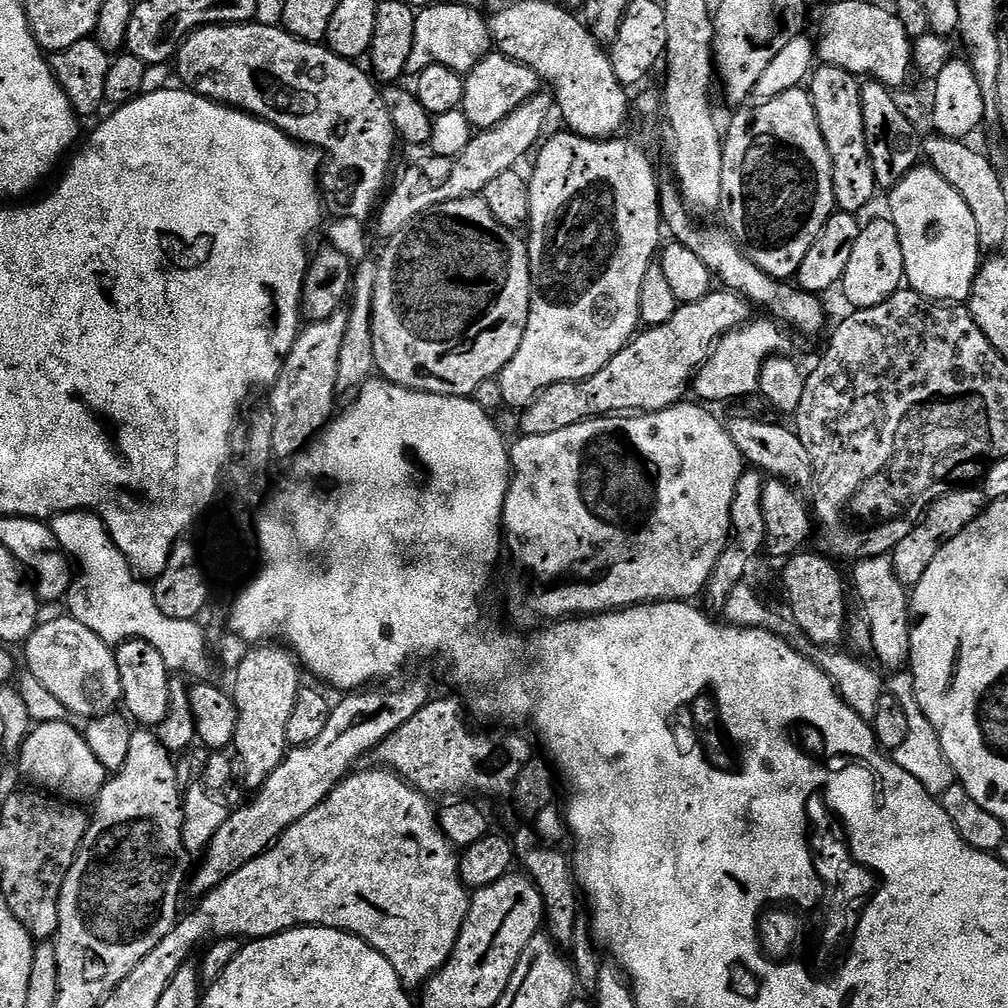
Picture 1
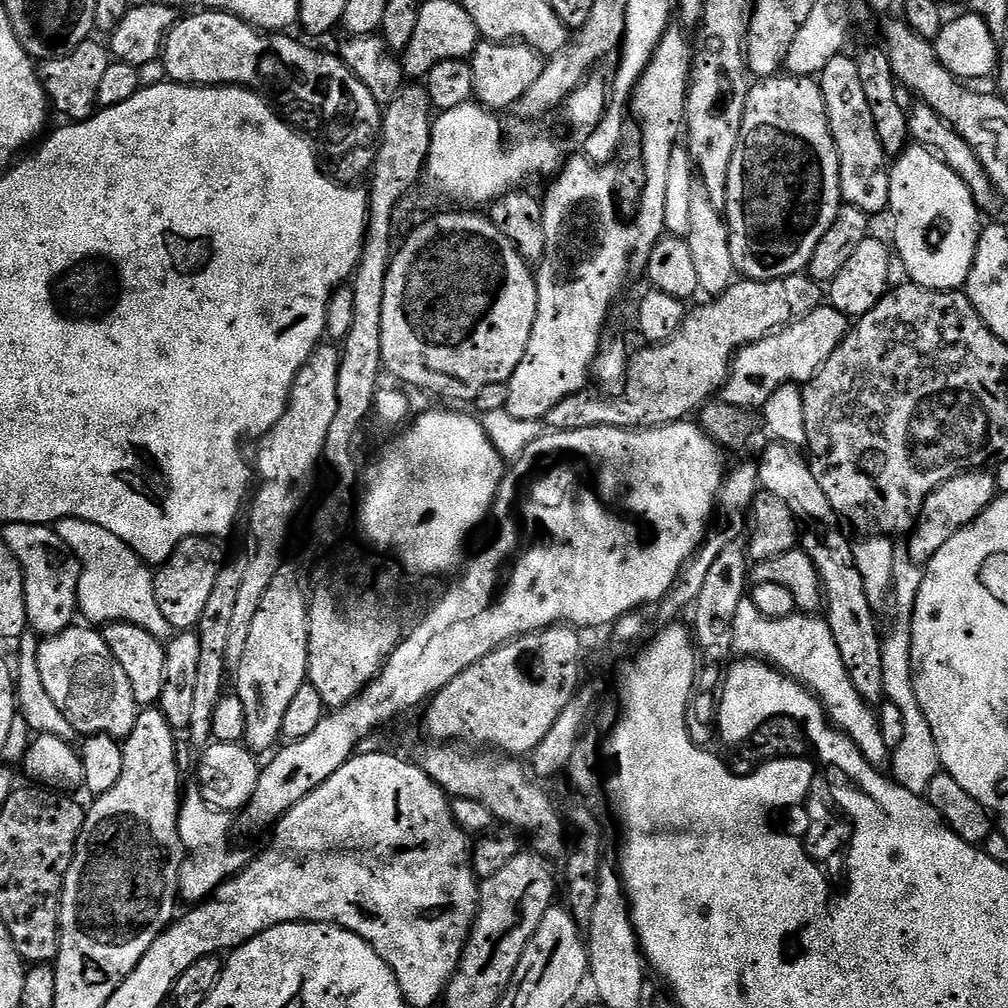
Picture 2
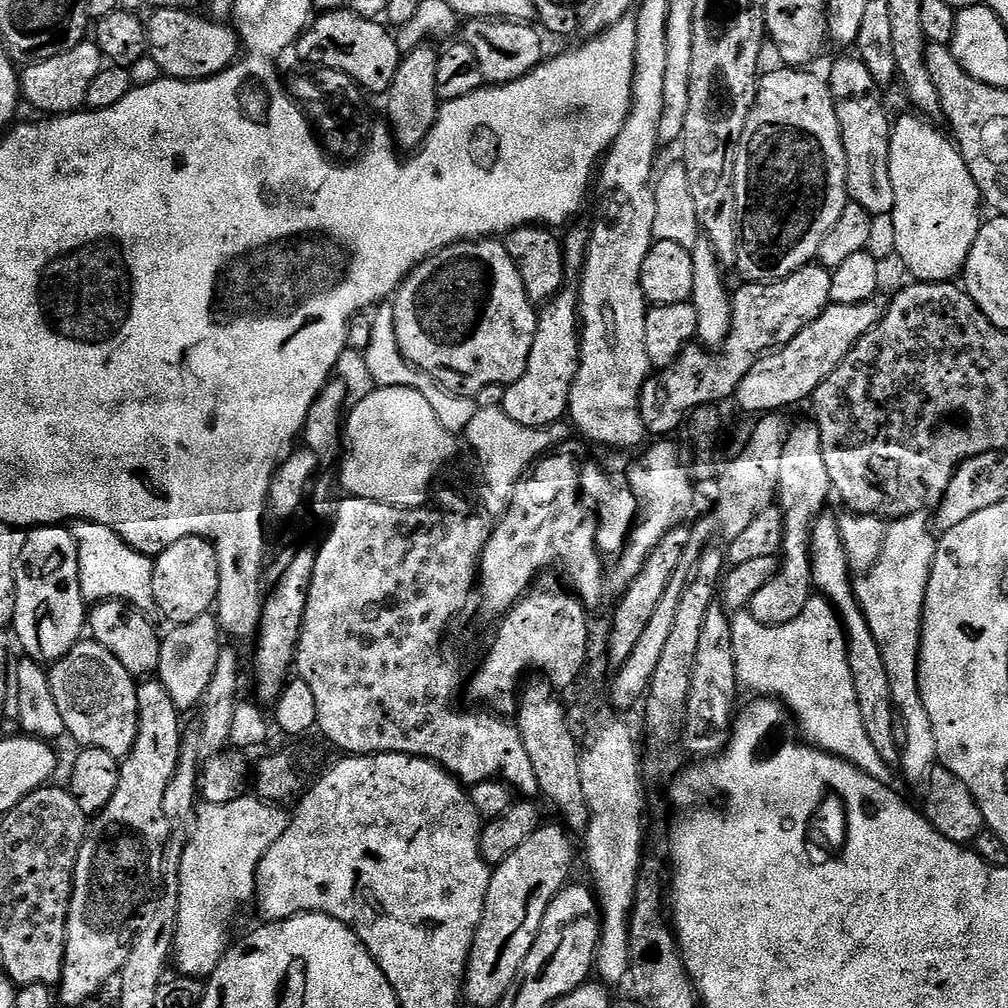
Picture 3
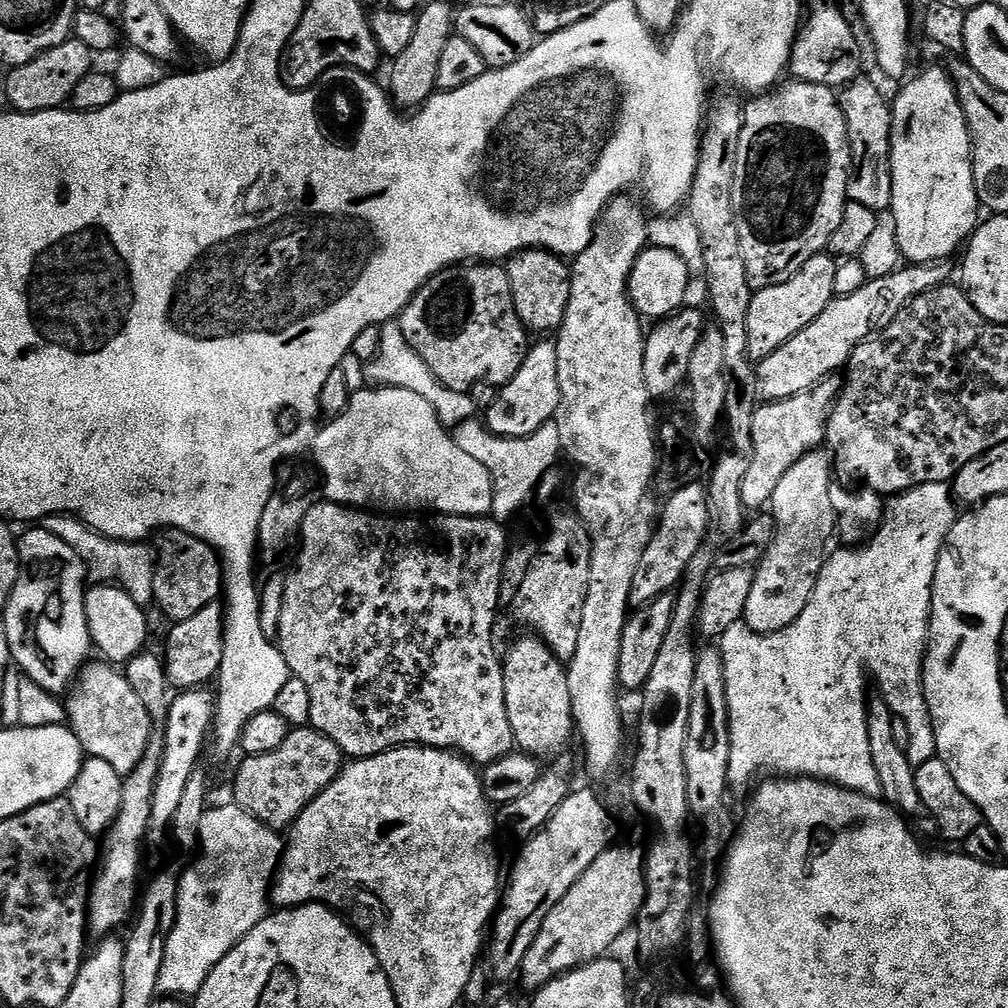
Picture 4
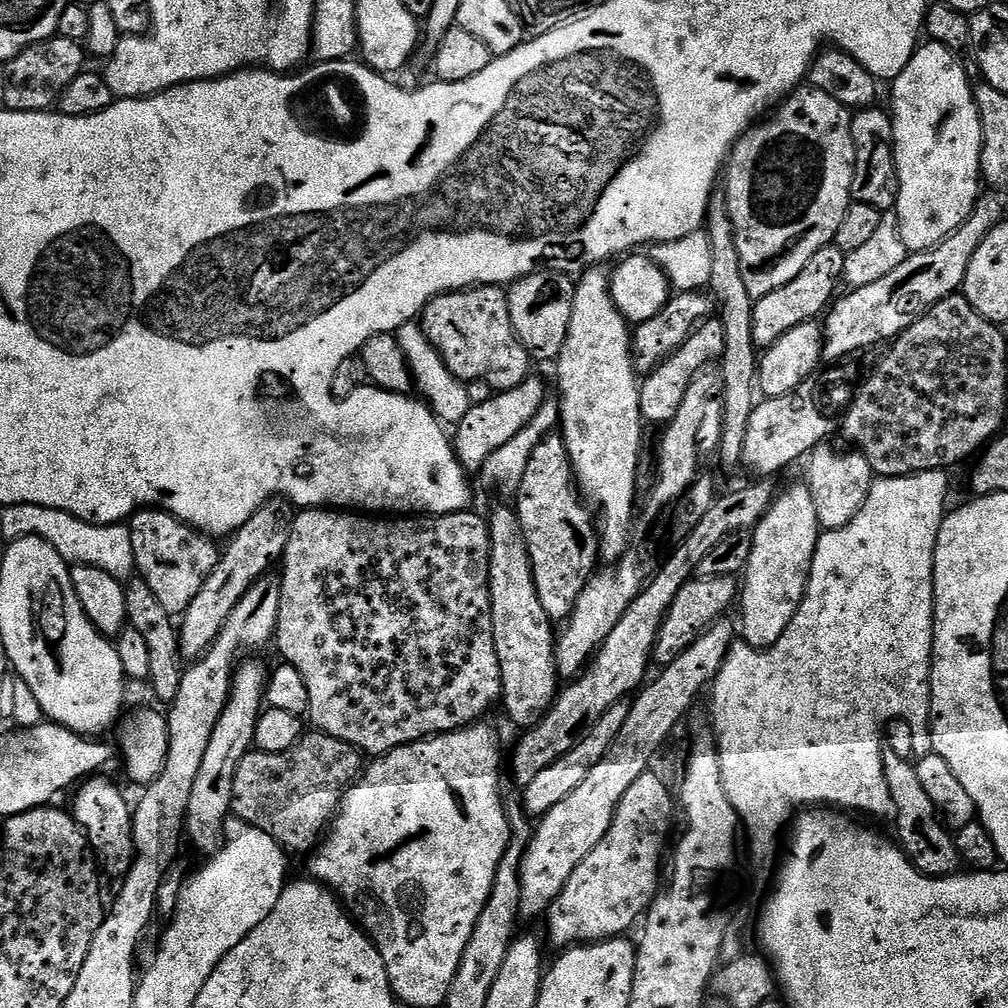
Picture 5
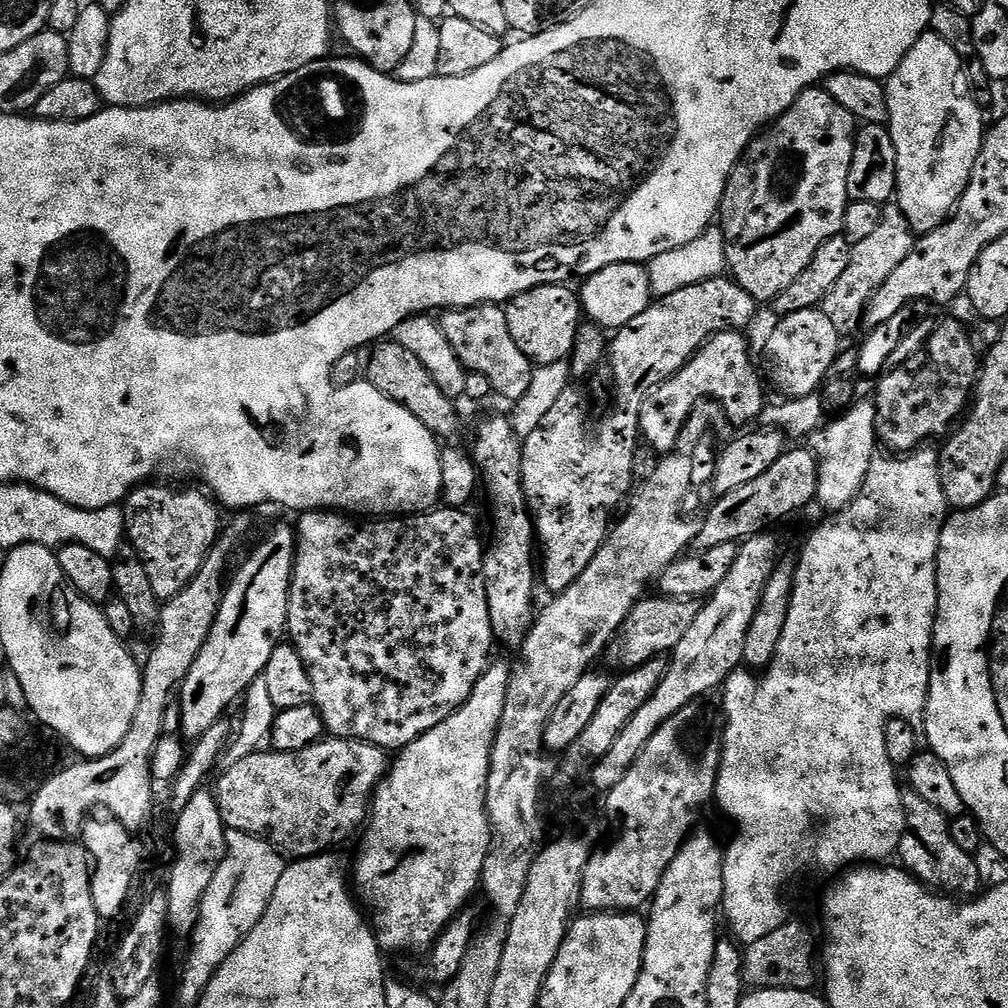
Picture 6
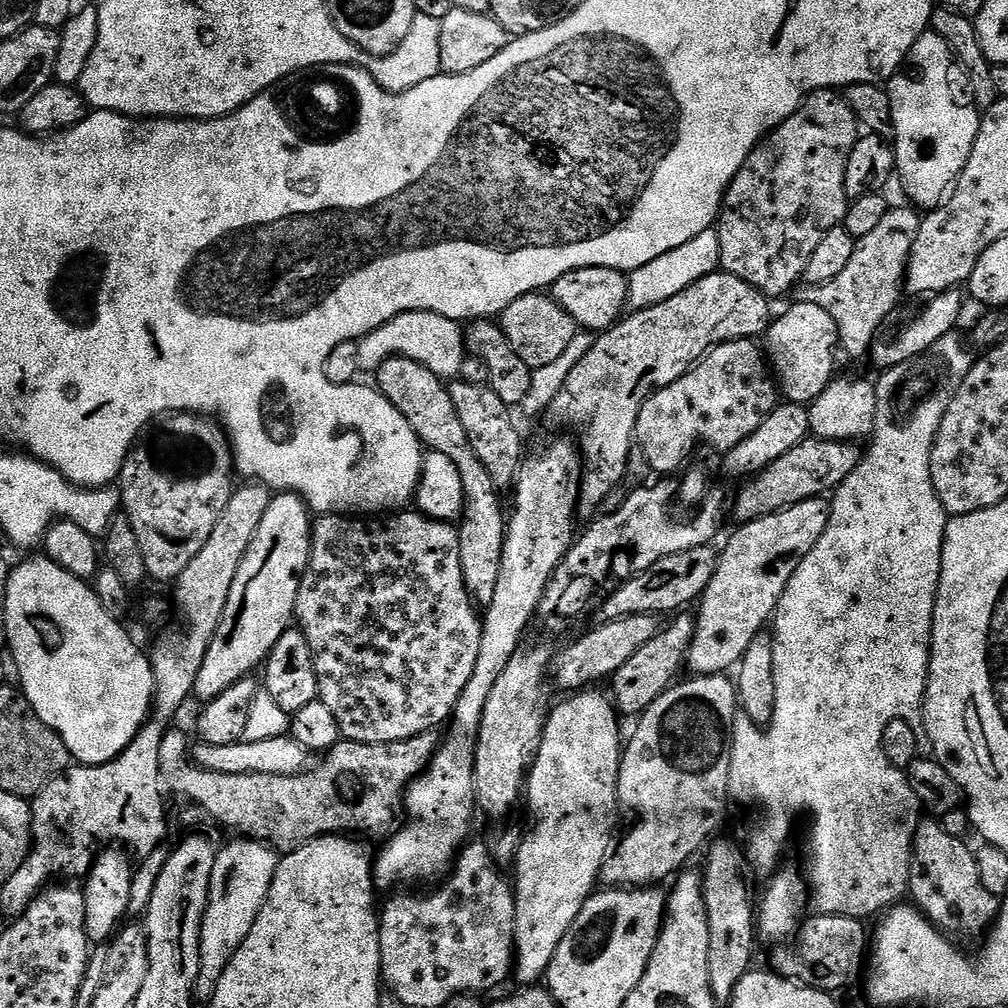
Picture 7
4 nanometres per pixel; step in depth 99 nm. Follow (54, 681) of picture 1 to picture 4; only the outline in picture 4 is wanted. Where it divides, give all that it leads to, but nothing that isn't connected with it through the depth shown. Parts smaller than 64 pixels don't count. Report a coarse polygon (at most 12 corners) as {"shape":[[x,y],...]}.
{"shape":[[85,664],[64,704],[88,756],[125,777],[154,725],[127,675]]}

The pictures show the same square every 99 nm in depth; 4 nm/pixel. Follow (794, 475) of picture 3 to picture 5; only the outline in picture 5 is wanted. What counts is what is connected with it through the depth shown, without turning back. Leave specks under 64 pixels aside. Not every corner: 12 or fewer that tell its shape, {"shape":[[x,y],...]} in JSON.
{"shape":[[807,483],[752,532],[739,635],[782,638],[808,589],[822,529]]}

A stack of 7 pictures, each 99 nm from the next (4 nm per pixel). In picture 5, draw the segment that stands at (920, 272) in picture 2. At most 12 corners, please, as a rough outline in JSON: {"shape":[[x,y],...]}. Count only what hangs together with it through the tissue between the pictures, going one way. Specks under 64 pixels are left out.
{"shape":[[921,43],[890,84],[894,211],[931,252],[982,195],[963,59]]}

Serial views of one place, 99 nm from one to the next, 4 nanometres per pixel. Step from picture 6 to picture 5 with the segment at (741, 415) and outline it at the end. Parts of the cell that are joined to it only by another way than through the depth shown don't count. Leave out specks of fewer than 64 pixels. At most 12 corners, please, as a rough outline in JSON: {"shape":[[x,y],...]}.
{"shape":[[719,318],[643,377],[640,412],[667,426],[699,371],[724,355]]}

